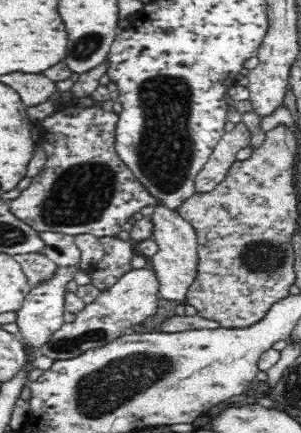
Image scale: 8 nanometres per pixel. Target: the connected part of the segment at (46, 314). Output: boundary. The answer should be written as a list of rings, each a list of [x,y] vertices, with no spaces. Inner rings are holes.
[[[78,265],[73,267],[57,267],[55,275],[47,281],[43,281],[41,285],[33,287],[29,290],[29,295],[25,296],[25,301],[21,305],[21,309],[17,312],[17,326],[19,326],[20,341],[24,345],[25,351],[32,351],[32,353],[38,353],[39,349],[49,343],[49,339],[53,337],[53,333],[59,331],[64,322],[65,313],[65,285],[73,279],[73,276],[79,269]]]

